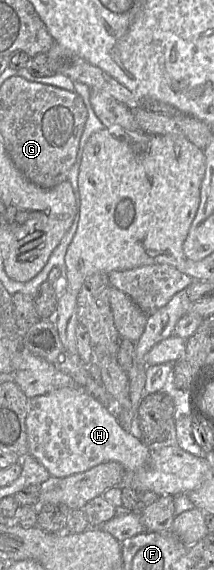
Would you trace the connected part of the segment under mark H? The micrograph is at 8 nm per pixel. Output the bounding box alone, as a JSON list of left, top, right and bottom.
[26,387,150,478]

